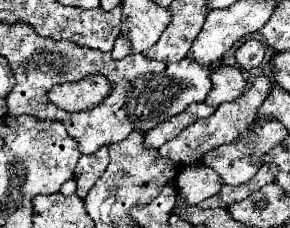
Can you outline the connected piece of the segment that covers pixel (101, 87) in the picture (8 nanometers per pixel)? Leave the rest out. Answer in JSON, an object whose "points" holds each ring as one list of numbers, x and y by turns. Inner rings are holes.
{"points":[[88,75,74,83,60,83,48,91,48,99,64,111,90,111,112,91,106,75]]}

